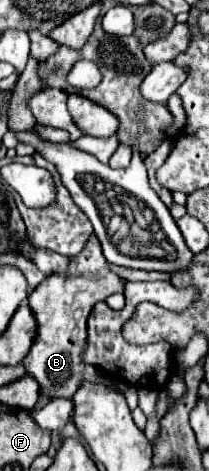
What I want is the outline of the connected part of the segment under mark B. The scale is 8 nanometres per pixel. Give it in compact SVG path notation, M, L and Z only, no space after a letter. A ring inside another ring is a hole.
M93 234L91 240L87 240L83 252L79 252L79 256L71 256L71 266L63 276L47 276L29 294L29 306L37 318L39 328L37 340L23 360L23 366L27 374L39 382L43 394L51 398L71 398L83 382L97 382L117 390L109 378L103 378L97 368L91 368L81 360L81 352L85 348L87 318L93 306L99 301L105 301L107 296L123 290L125 280L109 270L109 264L101 254L101 244Z

